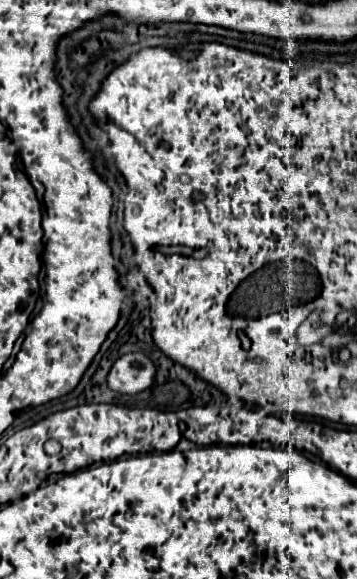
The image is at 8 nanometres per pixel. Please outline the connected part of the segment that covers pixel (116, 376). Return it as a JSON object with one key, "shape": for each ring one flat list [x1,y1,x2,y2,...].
{"shape":[[141,352,123,354,109,372,109,388,119,394,139,394,155,380,155,364]]}

